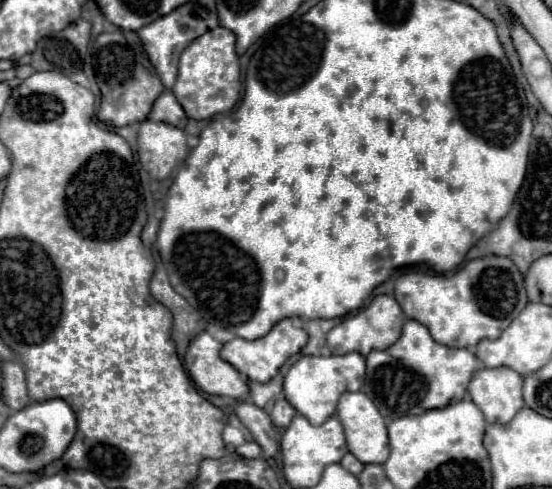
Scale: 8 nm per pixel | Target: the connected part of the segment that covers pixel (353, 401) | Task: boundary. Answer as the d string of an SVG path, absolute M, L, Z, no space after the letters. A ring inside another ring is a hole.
M362 391L356 393L344 393L338 401L338 411L336 411L338 421L344 425L344 433L346 433L346 443L348 443L348 451L362 461L364 465L368 463L384 463L388 459L390 453L390 445L388 445L388 433L386 433L386 421L380 415L380 411L376 409L376 405L372 403L372 399L368 399Z

